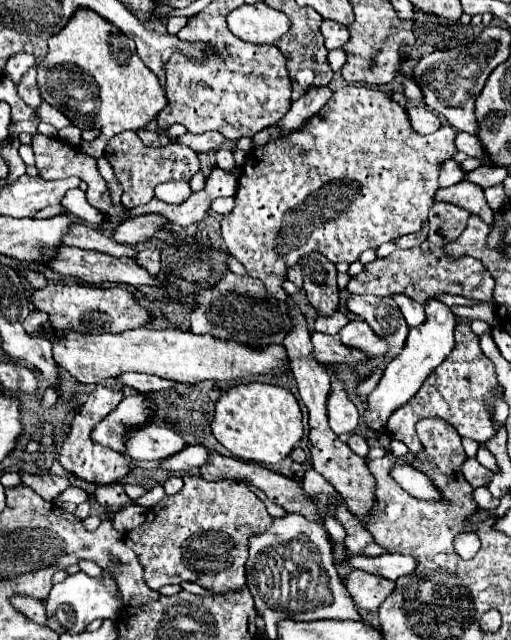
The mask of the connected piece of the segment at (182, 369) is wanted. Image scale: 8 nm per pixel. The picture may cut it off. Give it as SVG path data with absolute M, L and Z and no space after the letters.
M140 327L118 335L82 335L78 331L68 331L64 337L54 339L52 345L56 363L84 385L100 383L124 371L150 373L180 383L200 383L206 379L230 381L246 375L268 373L274 367L280 367L286 359L286 349L280 345L270 345L262 351L256 351L234 341L222 341L210 335L194 335L190 331L178 329L156 331Z

